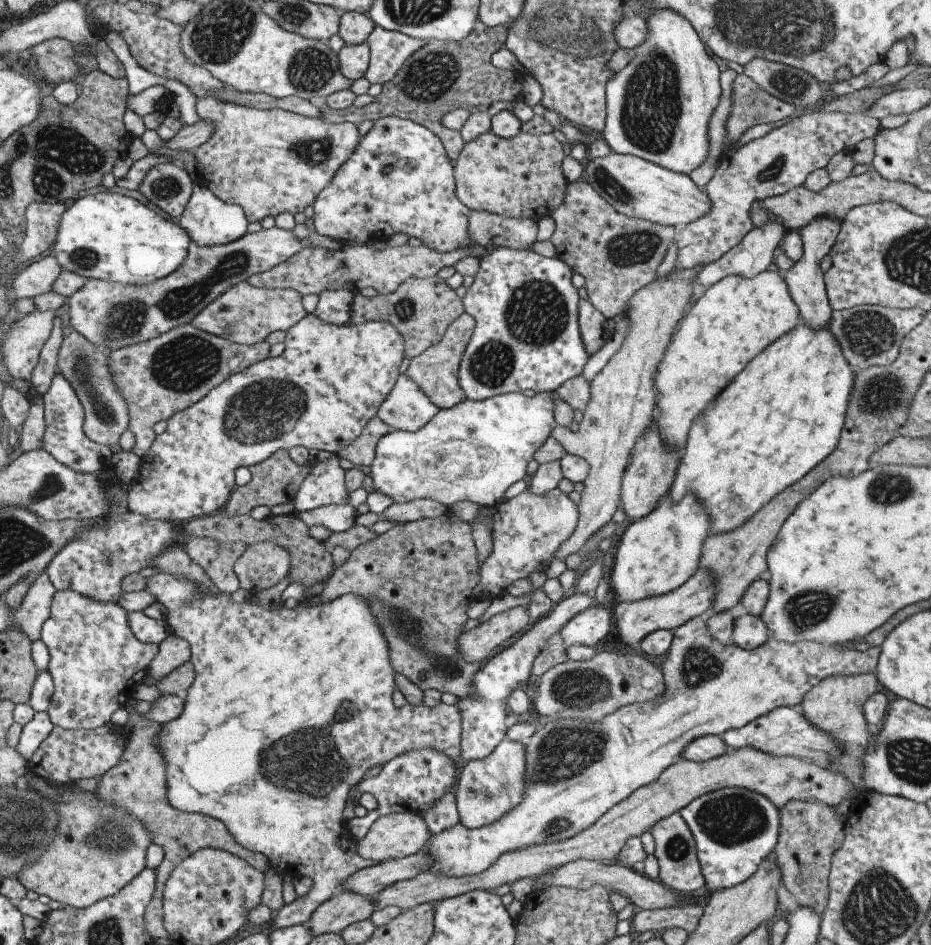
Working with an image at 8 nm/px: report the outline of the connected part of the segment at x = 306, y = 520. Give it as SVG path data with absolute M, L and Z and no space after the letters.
M349 504L327 505L303 511L293 508L291 514L299 518L308 528L320 525L331 533L346 531L353 526L355 516L357 516L355 508Z

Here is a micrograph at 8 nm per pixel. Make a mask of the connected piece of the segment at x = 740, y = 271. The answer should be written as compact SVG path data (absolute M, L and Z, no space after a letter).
M769 214L768 218L760 227L752 226L751 230L739 241L739 244L736 244L730 251L725 252L715 262L709 263L699 270L692 280L692 282L695 282L695 287L704 289L727 275L751 278L758 272L765 270L774 259L773 250L775 250L786 232L779 220L769 216Z

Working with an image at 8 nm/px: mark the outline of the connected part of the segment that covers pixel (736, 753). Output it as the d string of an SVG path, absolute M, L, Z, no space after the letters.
M745 747L730 750L720 757L706 761L680 759L663 770L655 782L634 790L627 798L603 813L590 827L575 836L504 852L485 870L477 874L450 877L438 873L435 869L427 869L413 878L386 886L370 899L379 909L387 905L395 905L406 911L421 903L435 904L471 891L492 891L501 884L512 884L521 878L538 879L541 875L576 860L587 859L601 861L604 864L615 862L616 856L628 839L643 834L658 820L678 812L693 799L725 787L737 787L759 793L776 807L783 806L789 799L821 801L833 807L844 799L851 801L855 794L858 794L841 773L835 774L817 763L791 755L776 757Z

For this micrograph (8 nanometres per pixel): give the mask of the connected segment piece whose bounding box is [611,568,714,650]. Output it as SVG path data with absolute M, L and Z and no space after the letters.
M697 568L681 586L664 595L632 603L615 604L611 608L611 615L617 628L617 638L627 650L635 650L638 642L657 629L671 631L693 617L705 617L707 610L710 610L713 591L712 577L704 569Z

